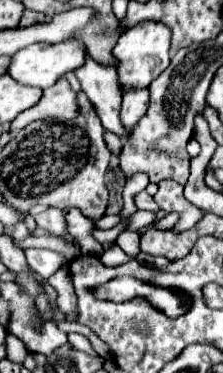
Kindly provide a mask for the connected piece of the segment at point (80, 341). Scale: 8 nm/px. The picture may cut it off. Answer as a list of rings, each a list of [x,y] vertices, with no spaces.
[[[69,333],[67,338],[68,342],[74,349],[88,353],[88,355],[93,357],[98,356],[98,354],[93,350],[89,340],[84,335],[79,335],[79,333]]]

